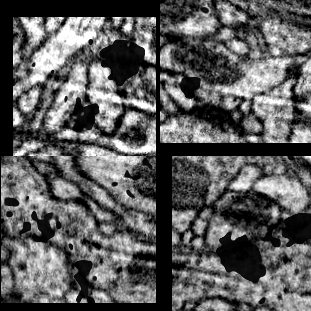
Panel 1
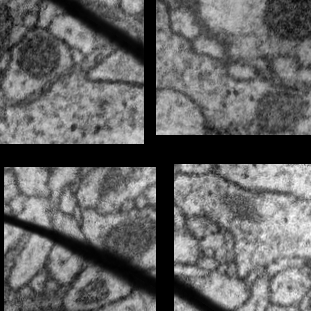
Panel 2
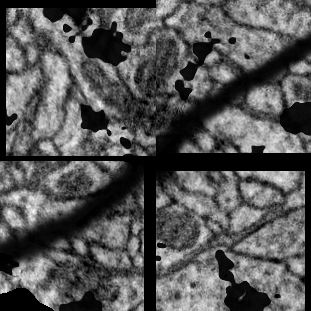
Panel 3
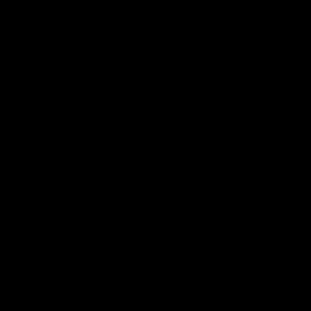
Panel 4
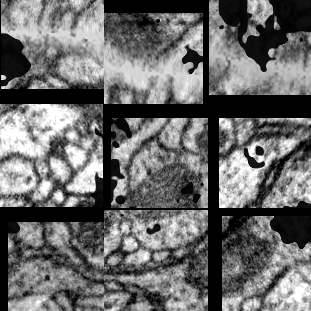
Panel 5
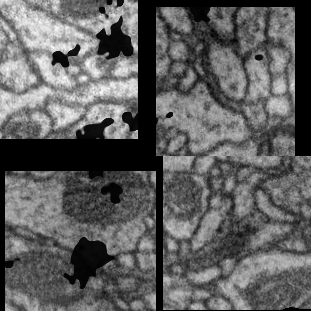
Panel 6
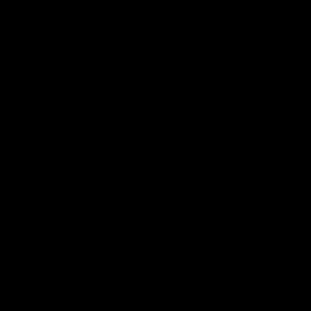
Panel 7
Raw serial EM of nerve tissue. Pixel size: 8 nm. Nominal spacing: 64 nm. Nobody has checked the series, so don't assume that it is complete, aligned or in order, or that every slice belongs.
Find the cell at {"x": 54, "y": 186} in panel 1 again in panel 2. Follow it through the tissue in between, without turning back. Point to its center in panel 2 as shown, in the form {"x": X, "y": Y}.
{"x": 204, "y": 46}

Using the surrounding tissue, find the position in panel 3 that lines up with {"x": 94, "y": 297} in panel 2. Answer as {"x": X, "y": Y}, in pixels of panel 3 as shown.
{"x": 82, "y": 184}

